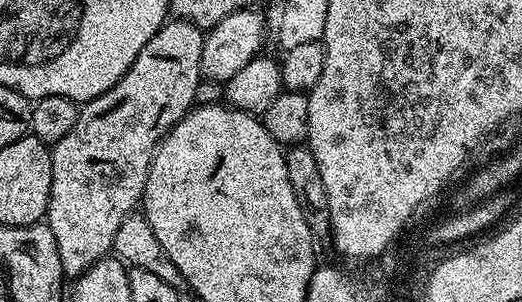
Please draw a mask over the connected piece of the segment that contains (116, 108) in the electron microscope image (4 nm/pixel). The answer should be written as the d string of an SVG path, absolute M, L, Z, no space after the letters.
M167 19L160 31L148 38L144 50L136 54L136 62L132 62L120 82L95 100L85 101L76 126L52 145L52 186L44 222L52 230L52 238L56 238L63 277L83 276L97 260L107 255L114 247L116 230L120 230L126 217L139 207L154 149L195 107L194 95L198 92L198 83L204 80L200 66L203 39L203 29L192 21Z

